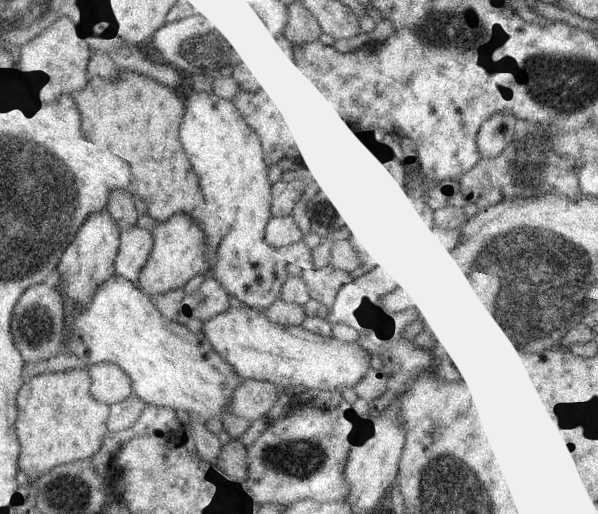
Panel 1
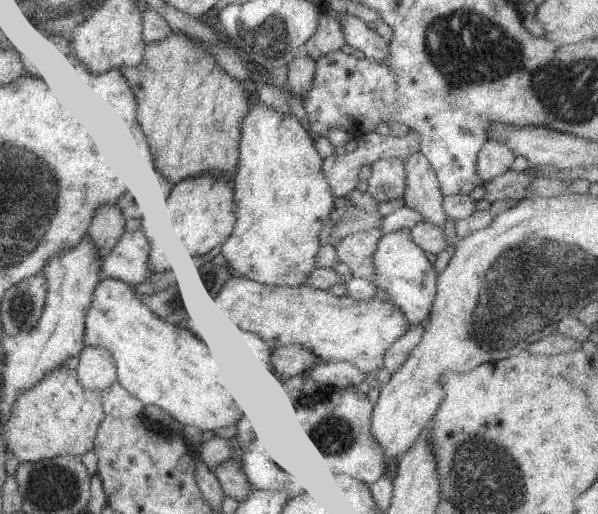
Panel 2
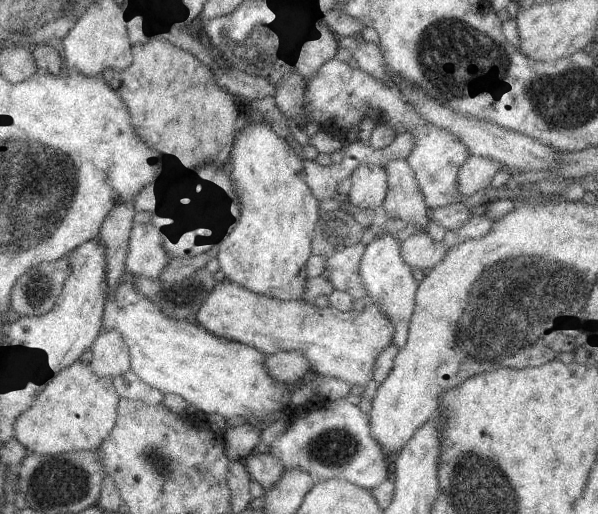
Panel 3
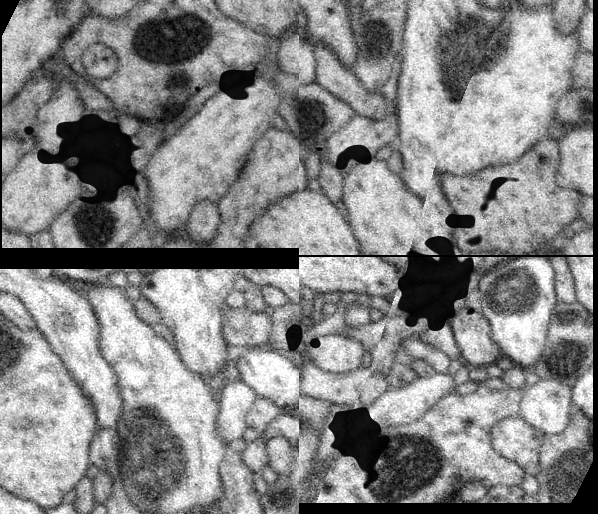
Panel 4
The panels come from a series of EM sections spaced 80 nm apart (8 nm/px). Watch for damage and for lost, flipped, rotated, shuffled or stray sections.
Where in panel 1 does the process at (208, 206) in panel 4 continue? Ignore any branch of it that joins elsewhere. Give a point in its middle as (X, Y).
(253, 399)

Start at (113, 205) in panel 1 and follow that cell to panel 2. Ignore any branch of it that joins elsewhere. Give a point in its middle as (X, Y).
(107, 226)

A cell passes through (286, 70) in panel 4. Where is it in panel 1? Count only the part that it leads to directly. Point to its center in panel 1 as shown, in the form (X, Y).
(108, 384)

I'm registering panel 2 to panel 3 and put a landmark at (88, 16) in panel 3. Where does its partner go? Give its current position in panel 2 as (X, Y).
(99, 8)

